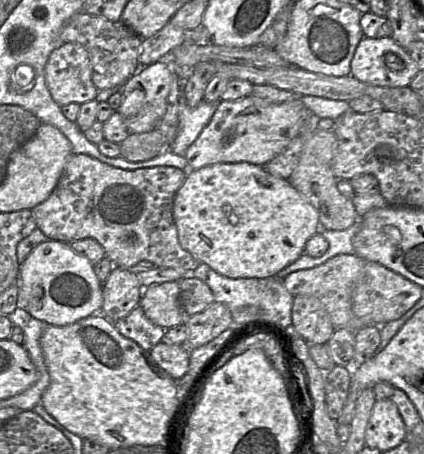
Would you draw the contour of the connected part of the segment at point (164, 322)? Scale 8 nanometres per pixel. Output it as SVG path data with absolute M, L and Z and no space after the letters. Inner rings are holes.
M178 281L152 285L143 290L139 306L153 324L167 330L185 323L179 293Z

